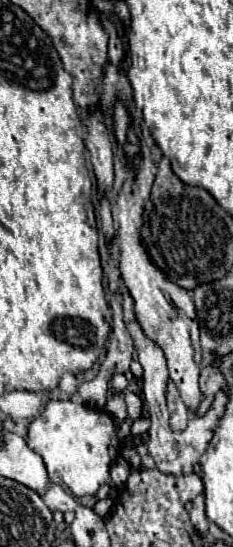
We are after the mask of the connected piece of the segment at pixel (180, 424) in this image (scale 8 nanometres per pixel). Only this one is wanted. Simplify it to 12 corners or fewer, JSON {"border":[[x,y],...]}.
{"border":[[168,380],[166,392],[170,426],[184,430],[188,426],[188,408]]}

